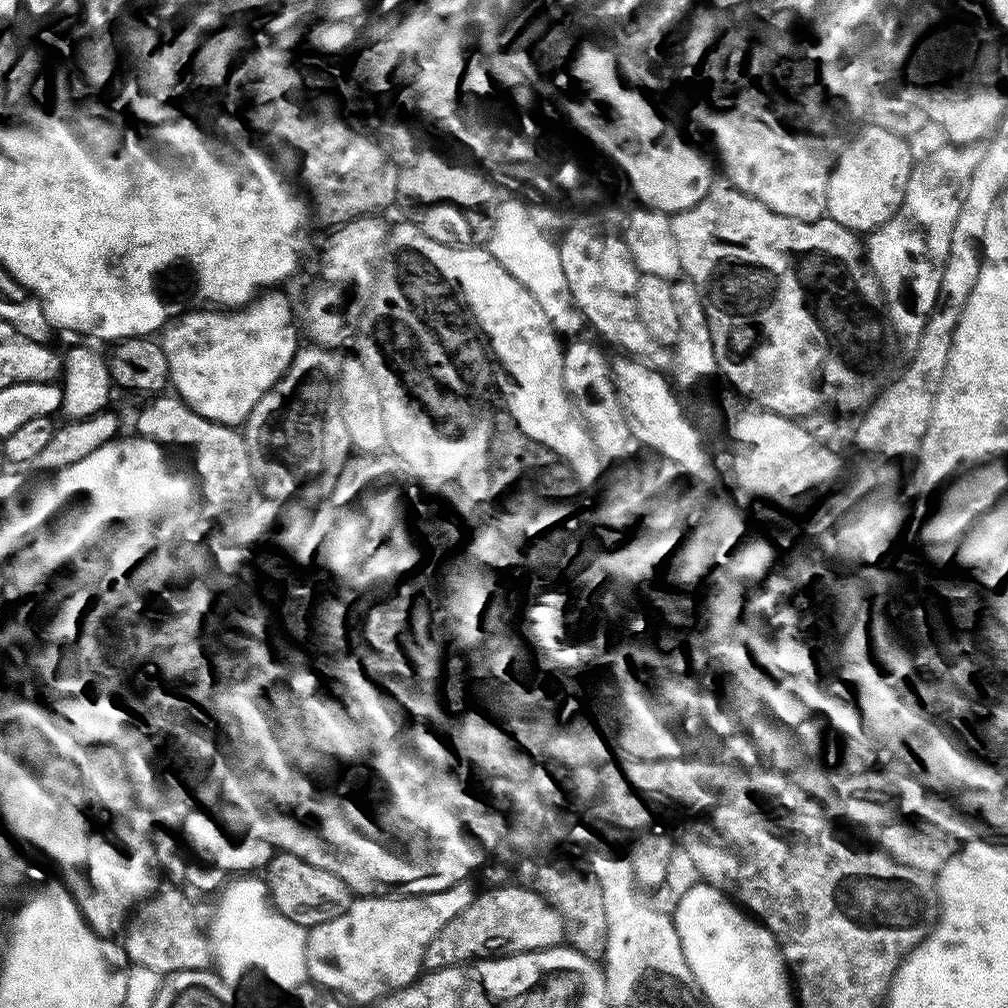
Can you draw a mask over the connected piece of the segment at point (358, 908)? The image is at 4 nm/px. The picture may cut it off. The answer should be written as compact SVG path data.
M471 879L434 892L360 896L338 918L307 929L307 979L352 1004L375 1005L390 992L409 987L422 975L423 955L435 935L470 906L477 895Z

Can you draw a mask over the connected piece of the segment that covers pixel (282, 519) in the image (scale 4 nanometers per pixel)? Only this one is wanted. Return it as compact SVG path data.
M164 394L159 397L157 404L144 408L136 416L135 435L144 436L147 440L157 440L162 445L188 448L192 455L192 468L207 515L216 520L225 528L227 535L233 541L241 542L246 546L265 544L266 547L276 547L278 551L285 552L296 564L308 564L317 559L318 553L323 549L323 540L327 536L329 525L320 516L312 516L313 509L307 504L299 502L285 502L275 500L260 489L260 482L256 478L256 471L250 462L250 450L246 446L246 438L239 427L230 424L219 424L207 420L185 404L175 394Z

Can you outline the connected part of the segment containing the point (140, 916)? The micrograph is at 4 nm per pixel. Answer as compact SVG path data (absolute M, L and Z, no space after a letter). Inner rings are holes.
M163 888L153 896L147 898L133 913L128 926L130 930L126 942L124 941L127 959L137 967L152 969L162 976L169 972L180 972L183 969L208 968L212 962L212 946L200 930L196 918L196 910L191 900L178 888Z

